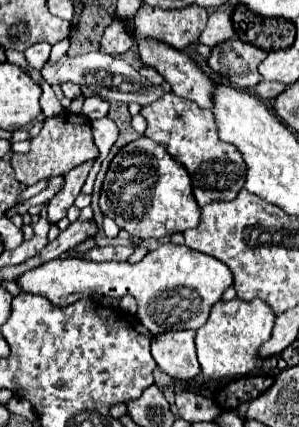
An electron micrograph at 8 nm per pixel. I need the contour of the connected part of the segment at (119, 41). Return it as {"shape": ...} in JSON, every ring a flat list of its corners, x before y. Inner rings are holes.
{"shape":[[116,18,102,36,102,52,106,54,114,54,114,52,126,52,130,46,134,44,134,36,132,36,132,28,130,28,130,20,124,18]]}

